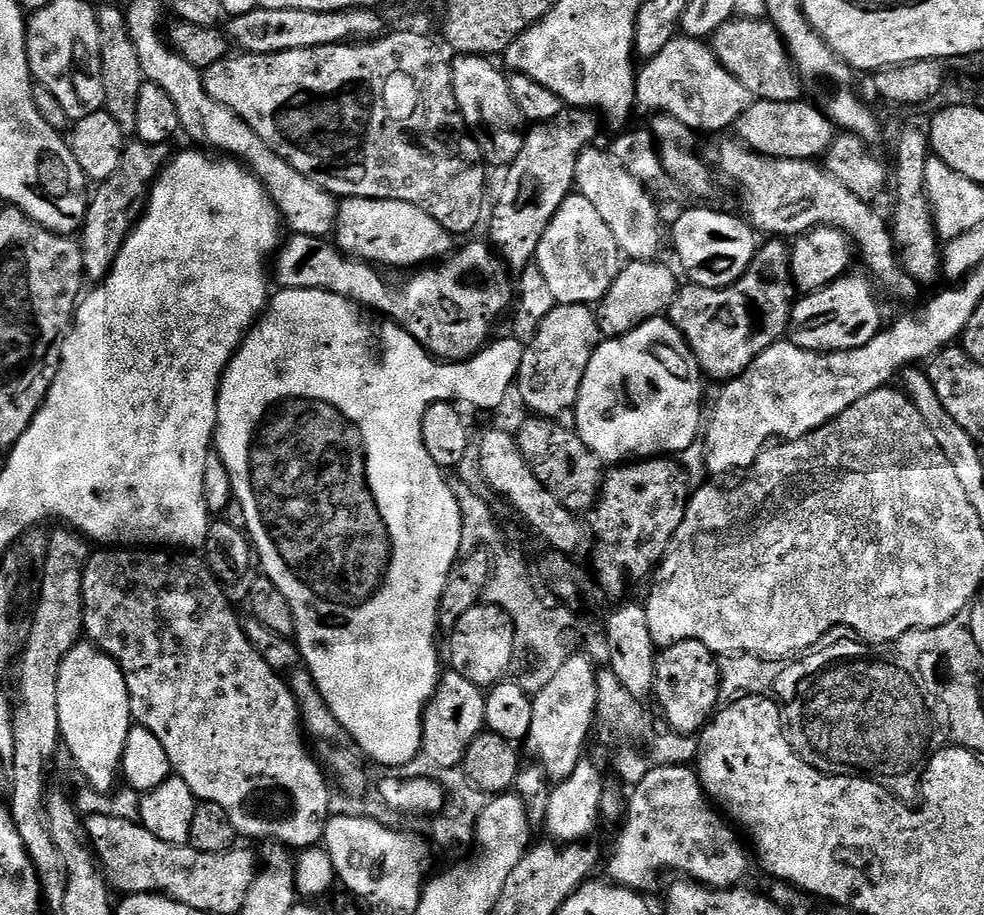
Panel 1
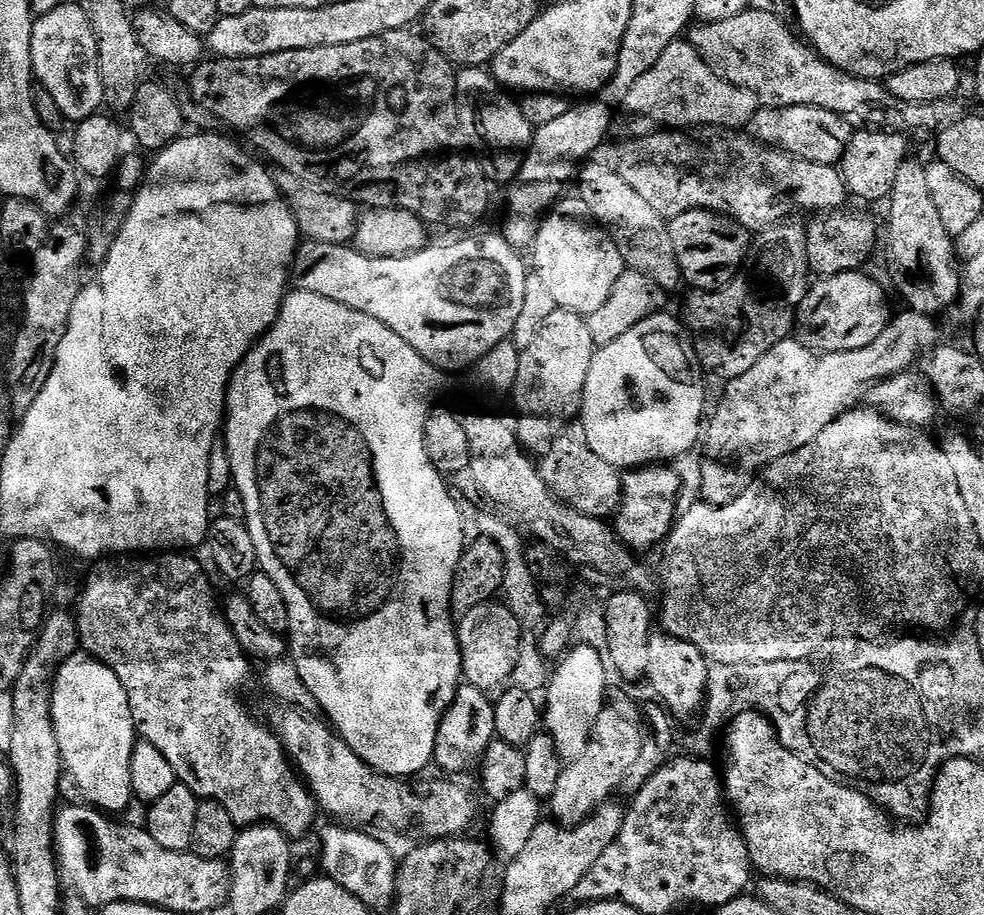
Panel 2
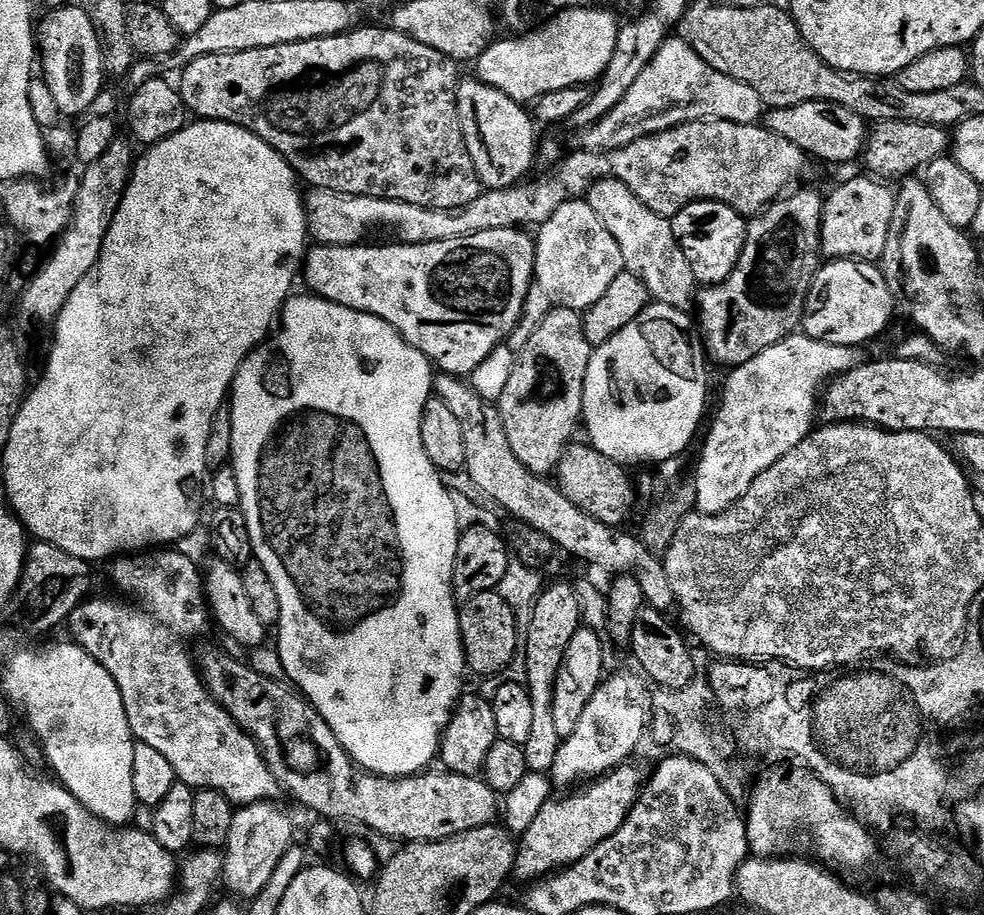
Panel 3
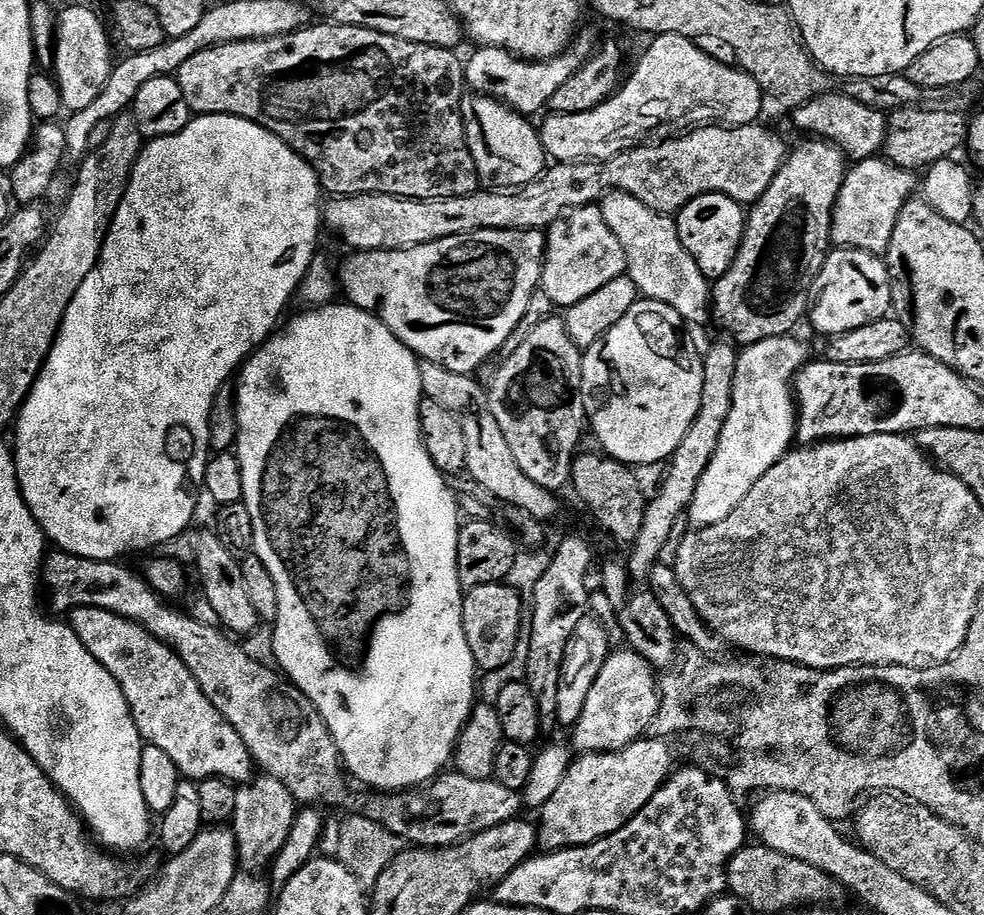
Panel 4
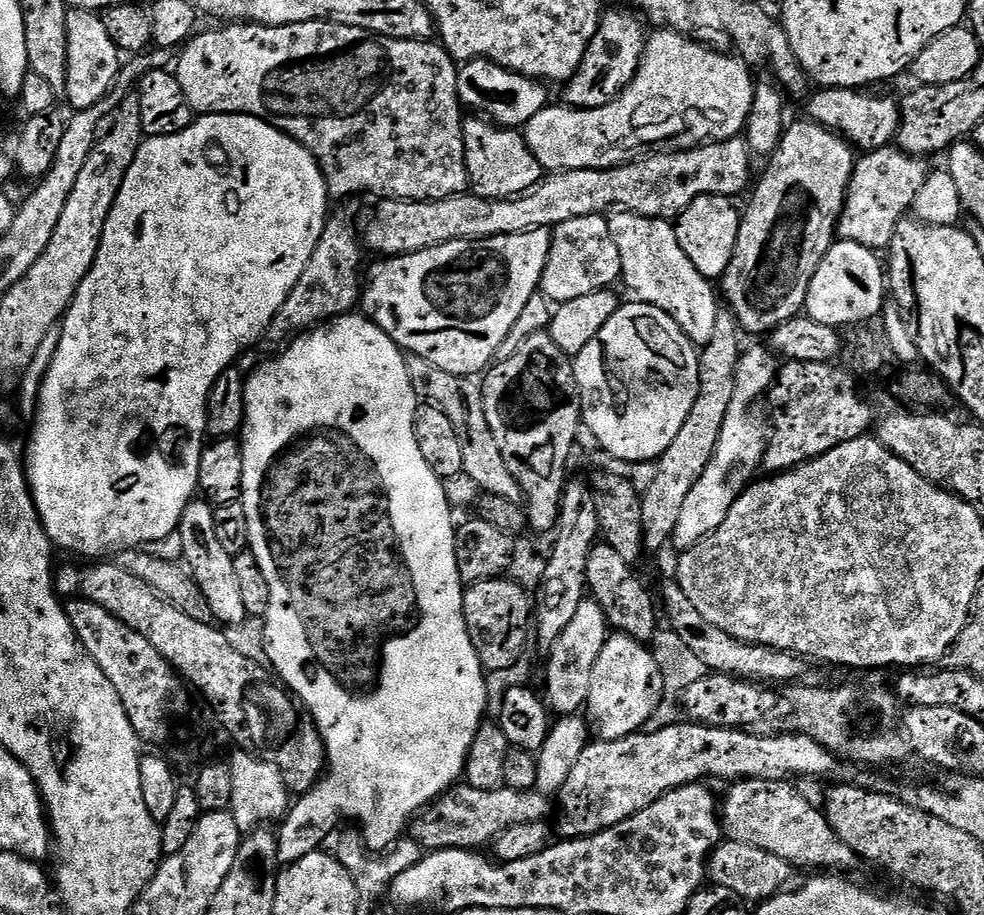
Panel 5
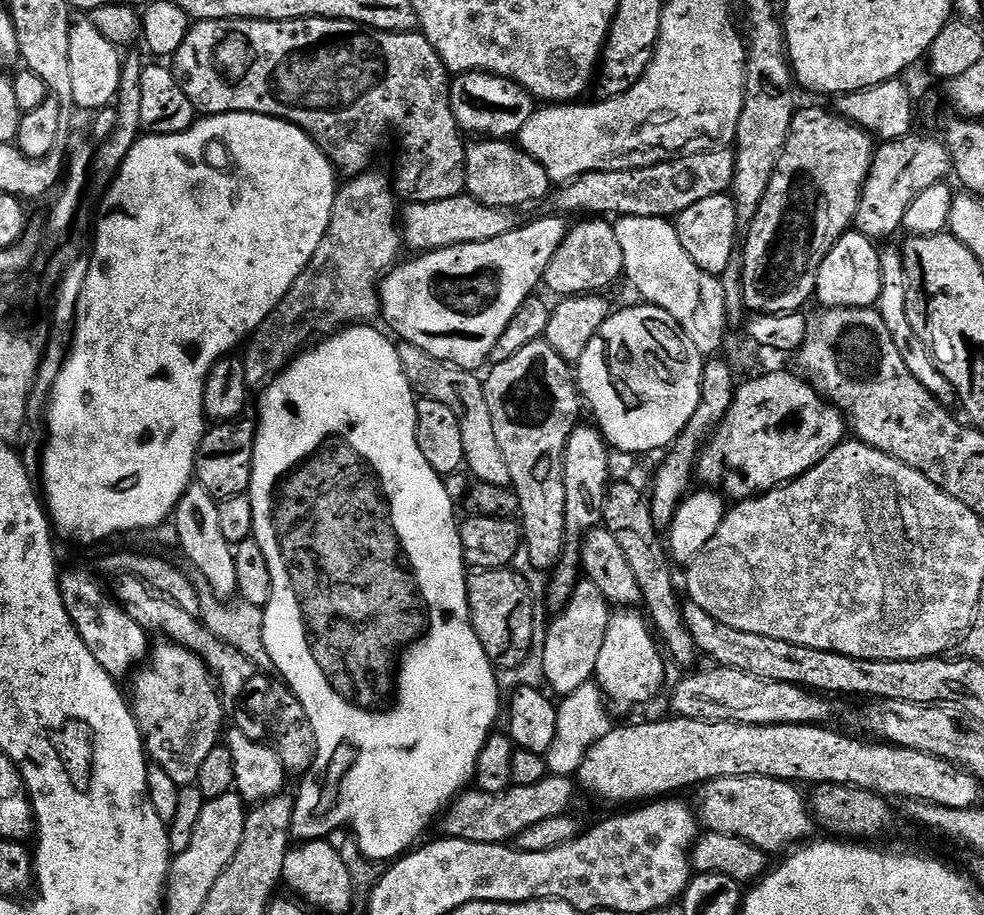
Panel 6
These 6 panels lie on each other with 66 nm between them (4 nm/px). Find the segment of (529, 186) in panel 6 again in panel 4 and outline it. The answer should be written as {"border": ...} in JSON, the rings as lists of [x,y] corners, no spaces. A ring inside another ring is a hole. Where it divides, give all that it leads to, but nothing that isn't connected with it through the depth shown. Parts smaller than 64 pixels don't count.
{"border":[[[466,94],[460,99],[460,113],[468,149],[476,167],[476,179],[485,189],[515,190],[543,176],[546,153],[540,141],[537,125],[535,123],[532,125],[533,121],[529,117],[520,115],[513,108],[507,108],[505,104],[499,104],[494,98],[475,94]]]}

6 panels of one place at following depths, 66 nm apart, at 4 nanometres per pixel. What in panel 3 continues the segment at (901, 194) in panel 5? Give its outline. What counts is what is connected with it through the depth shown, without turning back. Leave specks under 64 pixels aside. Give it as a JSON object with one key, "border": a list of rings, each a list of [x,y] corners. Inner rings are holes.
{"border":[[[863,174],[864,176],[856,176],[853,178],[853,180],[848,180],[845,182],[845,184],[840,184],[837,186],[836,189],[833,190],[832,193],[827,193],[826,199],[824,201],[824,209],[822,210],[822,218],[820,219],[820,254],[821,257],[827,258],[828,260],[867,260],[869,262],[880,262],[884,259],[884,251],[886,250],[886,238],[890,234],[890,218],[894,216],[894,202],[896,201],[896,193],[893,191],[893,189],[890,187],[887,188],[887,183],[881,182],[879,179],[873,178],[871,175]]]}

